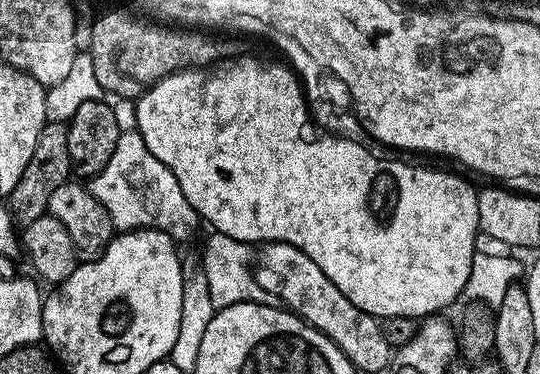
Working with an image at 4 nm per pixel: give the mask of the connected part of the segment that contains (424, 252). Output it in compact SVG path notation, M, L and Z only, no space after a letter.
M232 56L230 59L220 60L214 65L201 69L182 69L155 84L141 94L135 101L135 129L145 139L145 147L173 171L173 179L181 183L181 191L185 199L199 213L204 222L207 221L216 233L224 233L238 241L248 243L270 243L280 241L297 247L361 311L371 314L372 317L396 317L405 315L416 319L426 318L428 315L439 315L446 305L454 303L458 297L464 296L469 279L471 264L477 252L475 236L480 236L479 216L477 215L477 189L467 189L463 181L455 181L455 177L443 177L443 173L423 173L423 169L407 169L406 167L390 166L388 162L374 160L359 149L359 145L347 145L347 135L340 135L336 141L328 137L319 137L315 133L315 125L307 125L307 104L305 95L301 93L299 74L294 68L282 65L279 61L258 61L255 57Z

